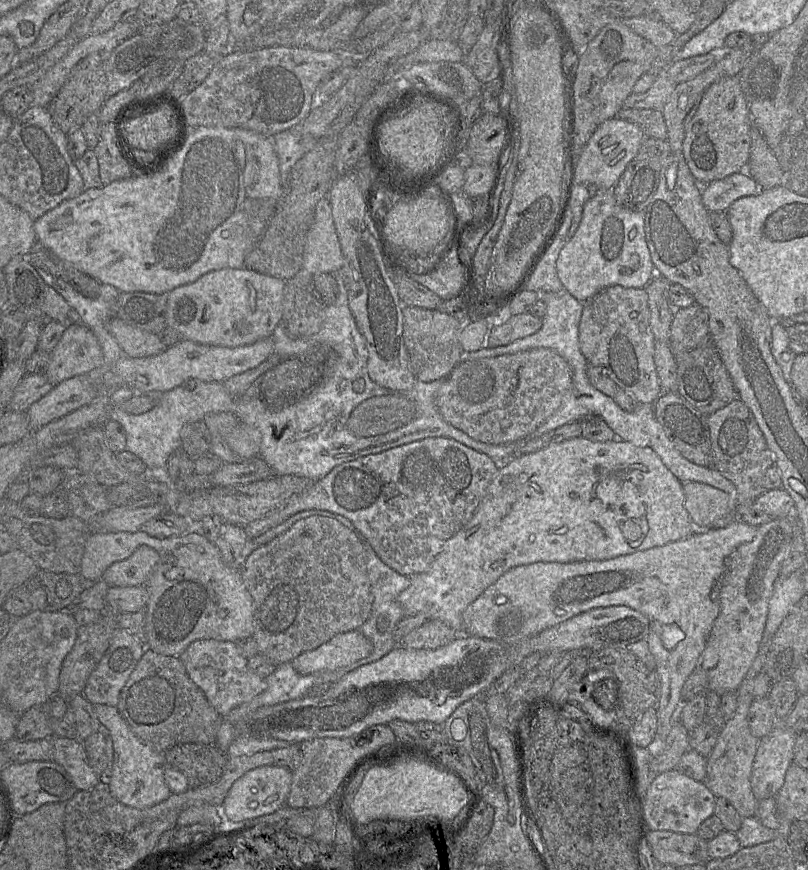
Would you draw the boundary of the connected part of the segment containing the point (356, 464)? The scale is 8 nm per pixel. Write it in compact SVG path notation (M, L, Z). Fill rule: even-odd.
M424 438L340 464L326 476L315 480L310 489L291 496L282 505L243 528L247 536L254 539L298 512L327 510L352 521L386 565L399 574L413 575L426 571L447 540L471 520L498 470L489 456L453 438Z

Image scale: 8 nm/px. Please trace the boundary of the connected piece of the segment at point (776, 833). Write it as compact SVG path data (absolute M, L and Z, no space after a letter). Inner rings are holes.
M756 816L743 818L740 829L735 833L741 847L751 847L761 843L771 841L777 837L787 840L790 834L789 821L782 821L777 830L769 829L761 824Z

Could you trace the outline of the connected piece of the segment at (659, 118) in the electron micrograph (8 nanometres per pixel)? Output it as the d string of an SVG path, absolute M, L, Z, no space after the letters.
M621 108L615 118L637 125L645 137L651 137L661 141L667 140L667 127L661 111Z

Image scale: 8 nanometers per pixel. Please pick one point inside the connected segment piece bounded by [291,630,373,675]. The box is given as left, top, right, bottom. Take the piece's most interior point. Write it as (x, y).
(345, 648)

